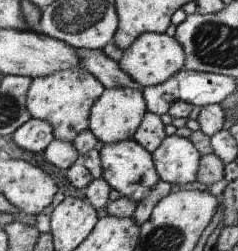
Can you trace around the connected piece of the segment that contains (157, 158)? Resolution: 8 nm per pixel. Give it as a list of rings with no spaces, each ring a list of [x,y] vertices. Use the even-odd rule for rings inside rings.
[[[166,136],[151,153],[160,179],[172,185],[184,185],[197,179],[201,155],[189,138]]]

